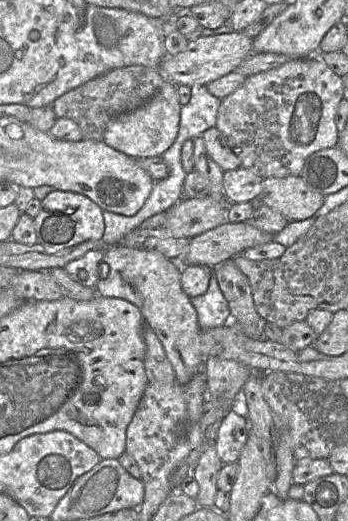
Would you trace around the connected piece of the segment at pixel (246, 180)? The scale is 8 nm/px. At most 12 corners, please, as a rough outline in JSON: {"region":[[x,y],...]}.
{"region":[[240,166],[223,173],[230,203],[257,202],[263,178]]}

